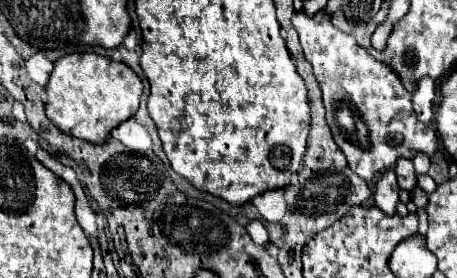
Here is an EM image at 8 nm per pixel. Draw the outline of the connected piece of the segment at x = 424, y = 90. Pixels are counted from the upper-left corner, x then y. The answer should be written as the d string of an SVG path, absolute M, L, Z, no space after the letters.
M429 77L421 79L421 83L417 83L411 99L413 99L413 111L415 111L417 119L423 123L431 123L433 101L435 101L435 81Z

